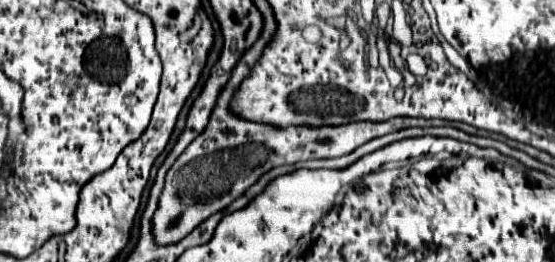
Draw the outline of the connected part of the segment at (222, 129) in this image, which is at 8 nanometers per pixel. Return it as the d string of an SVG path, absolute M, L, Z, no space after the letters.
M260 32L258 40L242 54L236 68L230 74L230 82L218 94L210 122L204 132L190 142L190 146L176 158L166 174L164 190L160 194L158 210L152 216L152 236L156 246L170 246L186 238L196 226L200 226L208 216L224 210L232 200L244 194L262 174L282 164L296 164L312 158L336 158L356 150L360 144L400 130L408 126L428 126L426 120L418 118L394 118L388 122L352 122L348 126L326 126L320 130L310 130L308 126L290 126L288 130L276 130L274 126L260 126L256 122L244 122L228 110L228 102L240 78L248 74L252 62L260 58L260 50L266 44L266 34Z

